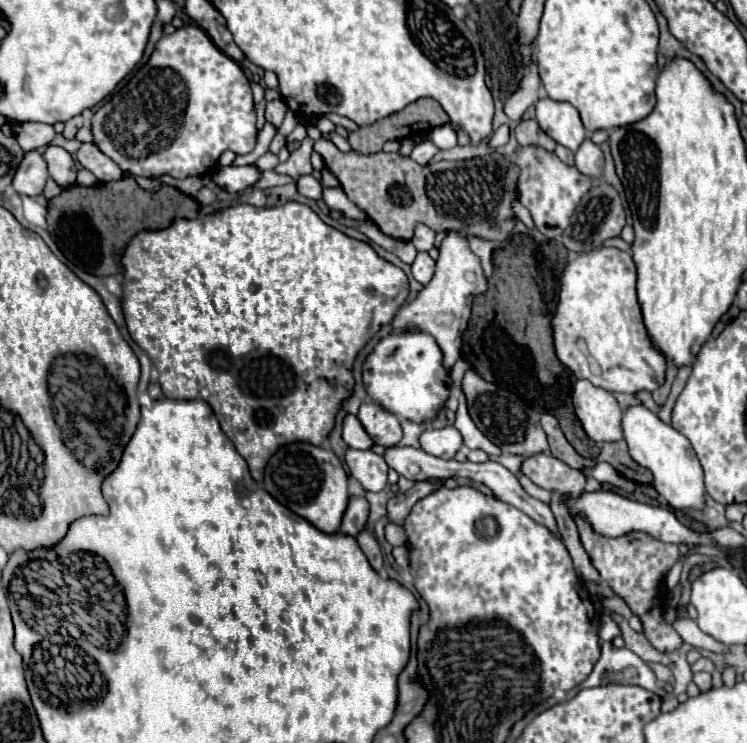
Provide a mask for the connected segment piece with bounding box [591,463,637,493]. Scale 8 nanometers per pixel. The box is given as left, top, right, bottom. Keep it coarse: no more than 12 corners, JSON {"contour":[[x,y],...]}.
{"contour":[[597,463],[591,475],[599,483],[633,493],[637,485],[609,463]]}

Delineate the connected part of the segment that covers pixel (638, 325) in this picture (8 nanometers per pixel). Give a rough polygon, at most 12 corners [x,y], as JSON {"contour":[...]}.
{"contour":[[631,253],[561,275],[557,357],[607,391],[653,393],[667,357],[645,329]]}

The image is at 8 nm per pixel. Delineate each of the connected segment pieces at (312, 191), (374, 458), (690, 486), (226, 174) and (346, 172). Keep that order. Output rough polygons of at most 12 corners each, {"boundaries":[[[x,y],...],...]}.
{"boundaries":[[[311,175],[297,179],[297,189],[313,201],[323,199],[323,189]],[[349,449],[345,463],[365,491],[387,485],[389,467],[373,451]],[[645,405],[623,413],[631,457],[673,509],[703,507],[689,439]],[[255,165],[219,167],[213,181],[237,193],[261,179]],[[313,149],[377,227],[507,243],[519,165]]]}

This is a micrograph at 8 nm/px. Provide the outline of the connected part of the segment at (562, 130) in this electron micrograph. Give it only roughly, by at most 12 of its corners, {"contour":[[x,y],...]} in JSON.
{"contour":[[549,97],[537,121],[555,143],[577,151],[587,139],[579,113]]}

